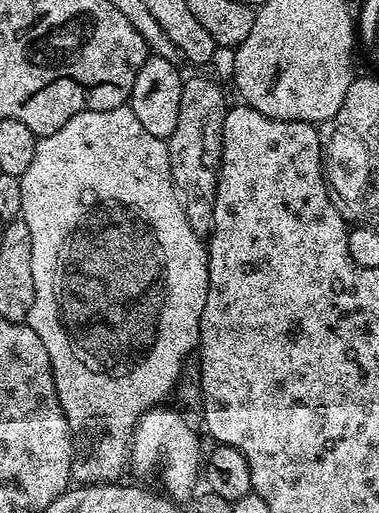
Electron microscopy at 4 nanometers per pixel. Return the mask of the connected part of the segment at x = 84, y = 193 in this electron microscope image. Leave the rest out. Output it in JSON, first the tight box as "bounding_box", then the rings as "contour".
{"bounding_box":[19,106,209,485],"contour":[[[129,106],[114,108],[113,110],[93,110],[82,112],[61,130],[42,137],[35,145],[33,162],[29,162],[29,170],[19,177],[21,186],[21,206],[23,214],[21,219],[25,226],[29,226],[29,238],[33,238],[33,310],[29,310],[26,323],[45,342],[45,350],[49,354],[49,362],[55,379],[55,389],[59,395],[61,410],[67,415],[67,421],[72,429],[79,430],[86,424],[96,420],[105,431],[100,434],[91,457],[84,464],[76,463],[73,476],[80,485],[106,484],[120,479],[123,467],[129,464],[129,437],[135,431],[135,424],[139,421],[142,412],[162,405],[163,400],[175,388],[179,375],[183,372],[183,363],[187,355],[194,353],[199,346],[199,327],[201,314],[205,310],[205,298],[209,290],[209,270],[207,269],[208,249],[204,241],[195,233],[193,226],[189,226],[189,218],[185,218],[185,210],[175,193],[169,154],[167,153],[167,140],[157,138],[137,122],[137,114]]]}

